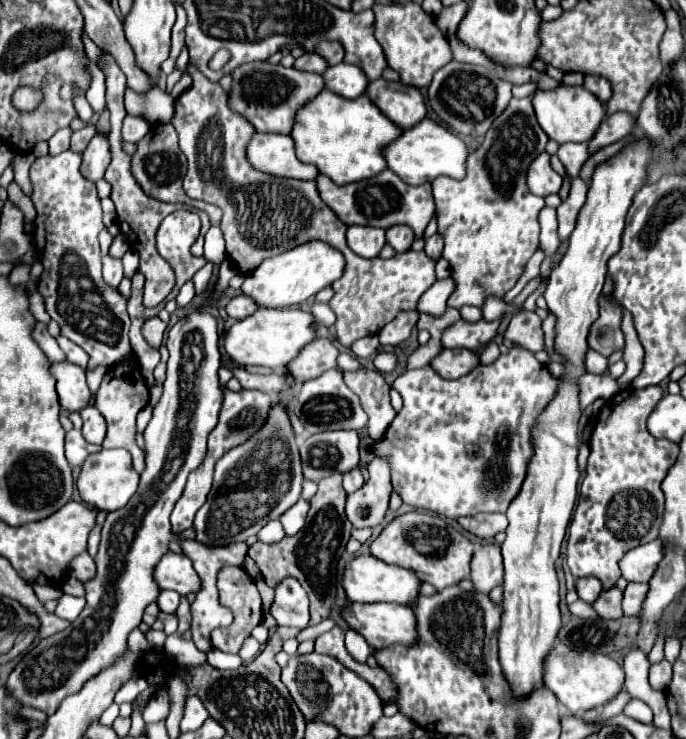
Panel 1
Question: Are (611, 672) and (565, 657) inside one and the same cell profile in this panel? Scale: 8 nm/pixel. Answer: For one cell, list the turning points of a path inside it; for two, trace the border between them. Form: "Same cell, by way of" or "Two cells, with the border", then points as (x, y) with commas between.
Same cell, by way of (588, 674)

